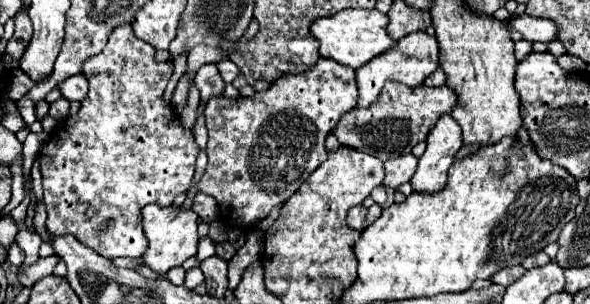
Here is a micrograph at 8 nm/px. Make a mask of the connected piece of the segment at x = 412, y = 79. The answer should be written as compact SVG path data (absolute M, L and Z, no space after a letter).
M415 31L415 33L399 39L397 45L393 49L389 49L389 53L383 53L381 57L375 57L373 61L369 61L369 65L363 65L361 69L357 69L357 85L359 85L359 103L357 105L367 107L369 103L373 103L379 97L381 87L385 85L387 79L405 83L409 87L421 85L425 81L425 77L439 67L439 55L441 53L439 53L437 39L425 31Z

